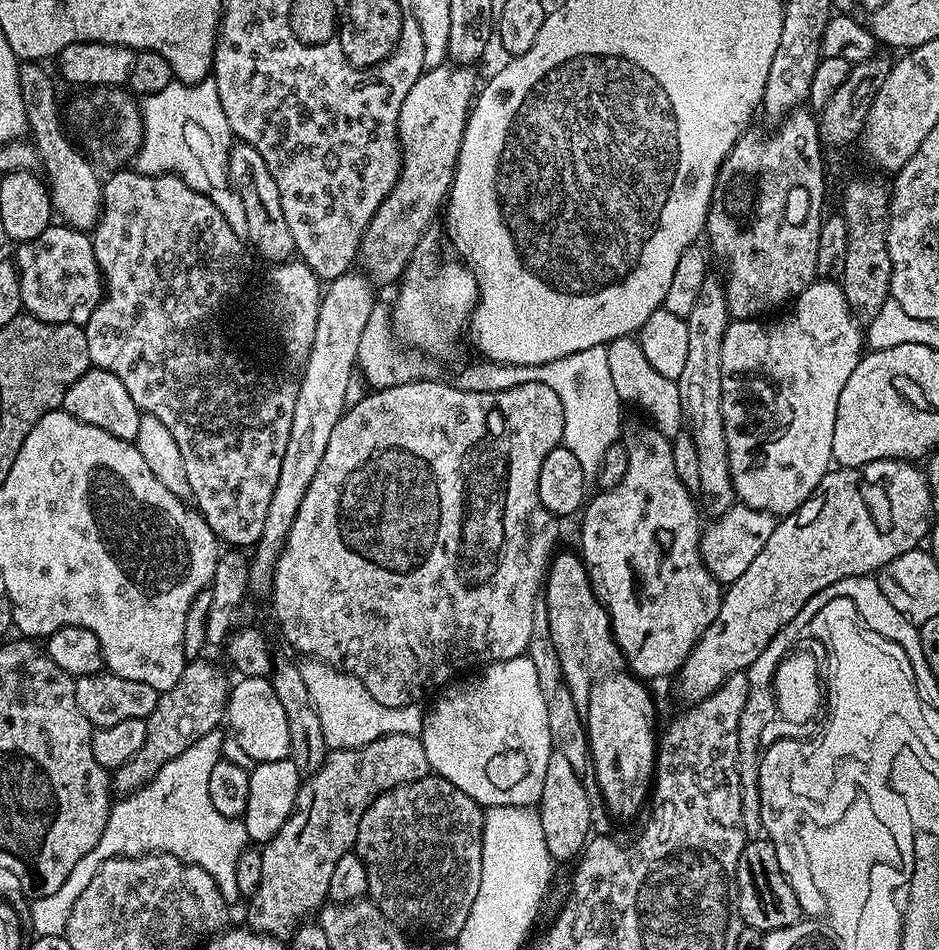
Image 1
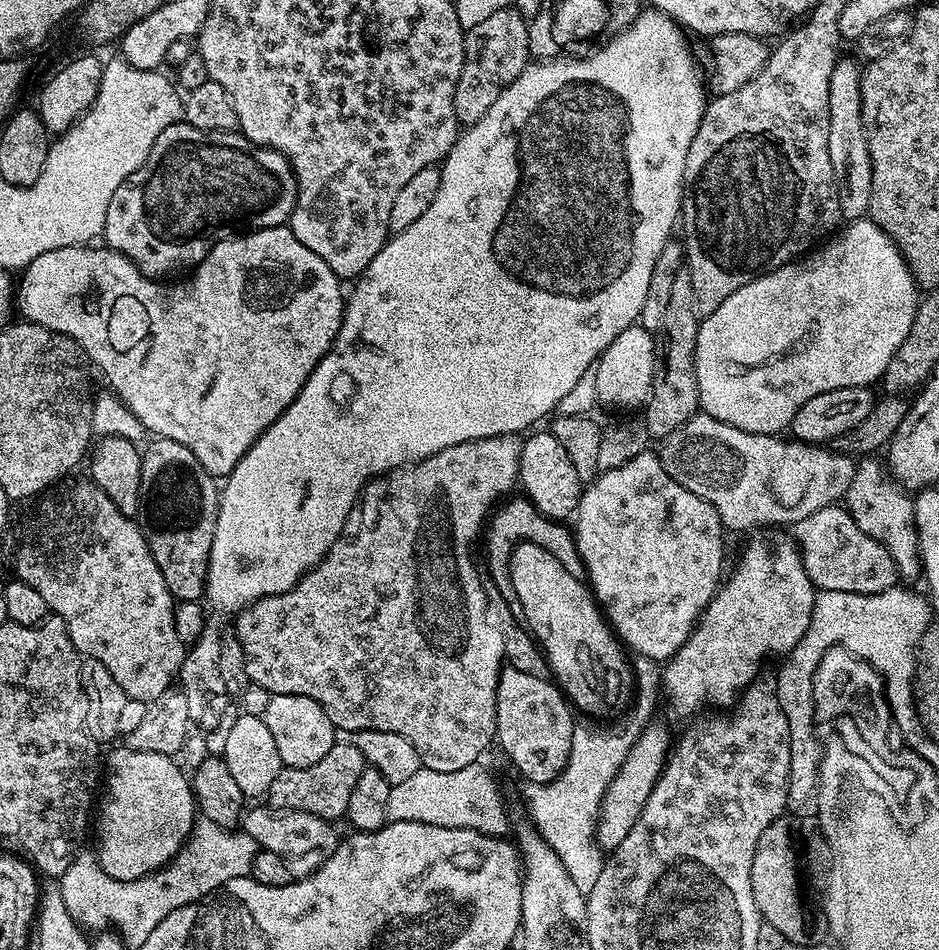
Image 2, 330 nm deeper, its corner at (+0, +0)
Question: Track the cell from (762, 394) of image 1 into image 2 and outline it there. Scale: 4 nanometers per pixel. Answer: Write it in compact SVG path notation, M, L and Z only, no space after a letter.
M861 218L845 223L831 239L821 243L815 250L799 257L795 262L778 266L772 272L766 273L765 276L759 276L746 282L746 286L734 290L734 294L730 294L730 298L726 298L722 302L722 306L718 306L718 310L714 310L714 314L701 319L698 342L696 343L696 373L698 374L698 394L703 415L718 418L718 422L726 422L730 426L734 426L738 430L746 430L750 434L770 436L783 433L783 428L785 431L791 425L794 414L798 414L798 410L802 406L806 406L806 402L810 402L810 398L839 388L862 388L872 382L868 380L879 381L887 366L890 365L890 360L894 358L895 351L906 338L906 334L909 333L911 323L914 322L917 305L916 280L896 243L871 218Z

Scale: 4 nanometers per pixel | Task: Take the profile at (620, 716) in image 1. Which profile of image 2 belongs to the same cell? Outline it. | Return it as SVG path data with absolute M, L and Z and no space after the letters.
M519 548L515 561L508 564L508 576L516 579L516 593L518 600L522 602L522 620L525 620L523 623L540 645L551 675L565 697L588 716L623 713L634 696L634 672L629 661L628 664L624 661L625 649L612 631L591 587L568 575L565 568L541 548Z

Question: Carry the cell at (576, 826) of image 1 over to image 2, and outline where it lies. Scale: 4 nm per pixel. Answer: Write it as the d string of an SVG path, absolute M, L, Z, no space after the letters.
M504 666L500 669L498 690L496 691L496 739L497 745L504 744L504 752L512 759L512 764L525 776L528 784L548 784L564 769L570 754L572 741L572 712L574 708L563 692L551 679L534 678L522 670Z

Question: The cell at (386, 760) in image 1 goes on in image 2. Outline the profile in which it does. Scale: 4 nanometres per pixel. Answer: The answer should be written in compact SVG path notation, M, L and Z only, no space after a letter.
M338 742L330 750L330 754L326 754L326 758L314 762L314 766L283 767L268 790L267 803L274 808L309 812L329 822L341 819L350 806L350 793L354 791L354 782L358 782L365 767L366 761L362 750L358 750L358 746Z

